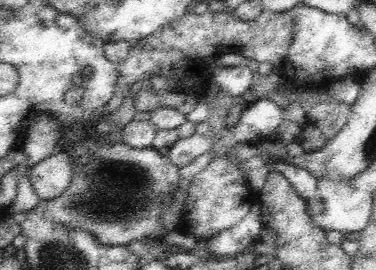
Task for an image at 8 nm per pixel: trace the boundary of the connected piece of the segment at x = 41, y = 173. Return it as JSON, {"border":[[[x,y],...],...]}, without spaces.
{"border":[[[58,152],[29,167],[27,175],[43,203],[64,193],[71,183],[73,171],[70,156]]]}

